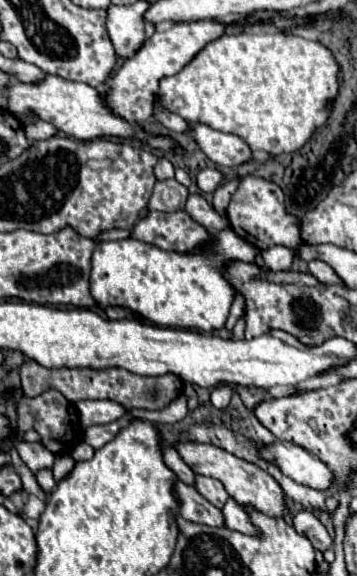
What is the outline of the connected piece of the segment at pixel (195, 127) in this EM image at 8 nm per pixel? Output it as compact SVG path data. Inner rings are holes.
M192 124L188 134L198 142L202 152L220 166L236 168L252 160L250 146L234 134L224 134L206 124Z

